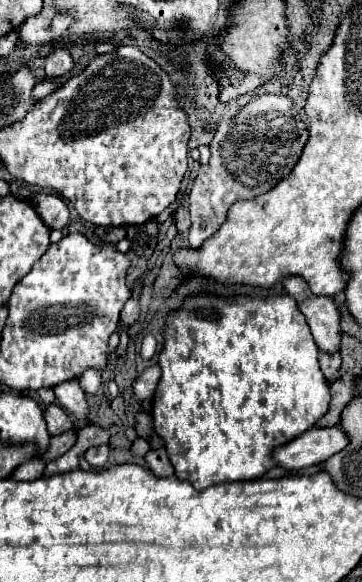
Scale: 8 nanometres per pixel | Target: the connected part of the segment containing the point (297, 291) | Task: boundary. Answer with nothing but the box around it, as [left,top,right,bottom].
[281,275,339,351]

